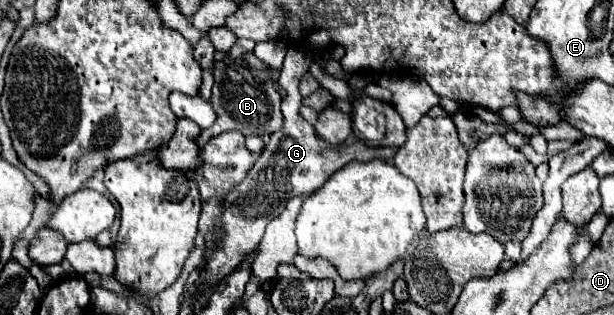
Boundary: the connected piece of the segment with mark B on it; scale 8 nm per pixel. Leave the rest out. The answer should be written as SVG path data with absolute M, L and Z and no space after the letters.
M230 56L224 58L224 62L216 64L214 70L214 86L212 86L212 108L218 114L212 128L204 130L198 138L200 148L216 134L222 134L226 130L238 130L244 136L264 136L278 132L282 128L282 96L278 94L274 82L270 80L270 74L264 70L256 70L246 64L234 64Z

